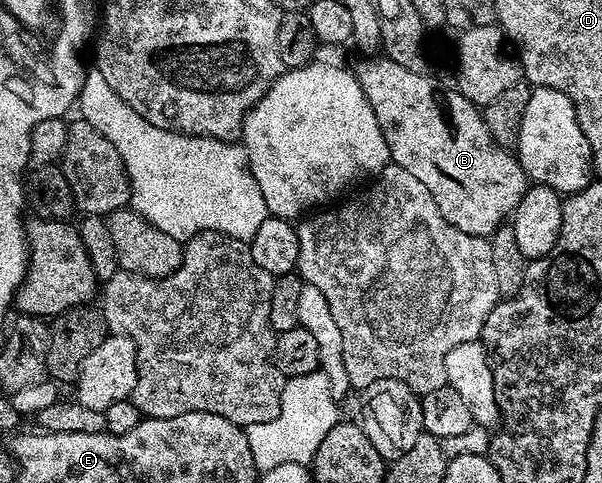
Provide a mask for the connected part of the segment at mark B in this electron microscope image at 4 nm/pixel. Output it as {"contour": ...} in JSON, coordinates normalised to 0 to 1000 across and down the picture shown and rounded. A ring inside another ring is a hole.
{"contour":[[[638,114],[628,118],[628,126],[600,122],[606,126],[595,130],[590,157],[603,180],[603,197],[610,197],[610,213],[616,213],[616,230],[623,230],[636,288],[646,300],[651,340],[669,346],[669,354],[683,354],[683,362],[716,395],[716,412],[723,412],[723,429],[729,429],[743,462],[762,470],[762,478],[776,487],[812,495],[832,466],[841,464],[842,451],[869,412],[875,369],[865,352],[865,335],[847,311],[819,294],[801,228],[784,217],[757,182],[738,184],[719,155],[676,147],[676,139],[663,139],[663,130]]]}

